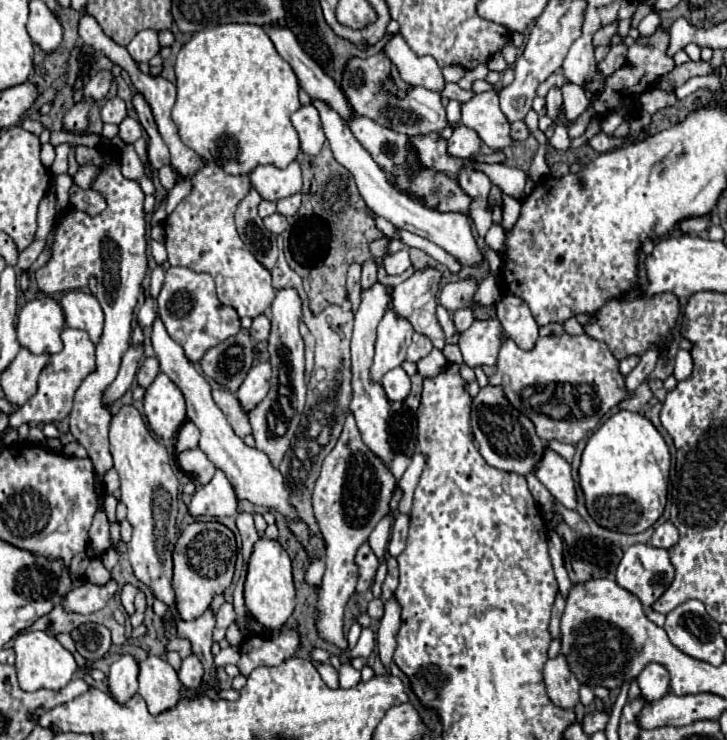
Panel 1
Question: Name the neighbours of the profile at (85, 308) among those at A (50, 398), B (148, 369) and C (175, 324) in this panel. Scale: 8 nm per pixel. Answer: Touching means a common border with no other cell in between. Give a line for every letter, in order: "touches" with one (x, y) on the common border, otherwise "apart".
A: touches (83, 331)
B: apart
C: apart

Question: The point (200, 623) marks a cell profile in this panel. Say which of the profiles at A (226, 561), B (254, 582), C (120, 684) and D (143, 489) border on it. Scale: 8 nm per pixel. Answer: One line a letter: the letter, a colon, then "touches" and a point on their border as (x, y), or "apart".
A: touches (196, 617)
B: apart
C: apart
D: touches (183, 637)

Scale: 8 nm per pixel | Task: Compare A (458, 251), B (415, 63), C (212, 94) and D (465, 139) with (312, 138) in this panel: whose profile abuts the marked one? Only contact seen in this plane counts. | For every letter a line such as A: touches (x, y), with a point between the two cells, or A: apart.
A: touches (320, 120)
B: apart
C: touches (295, 128)
D: apart

